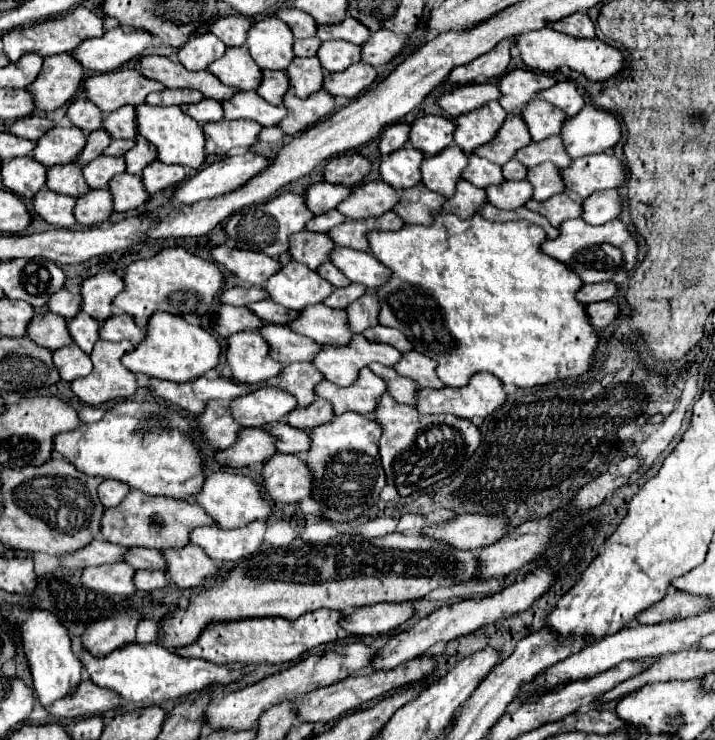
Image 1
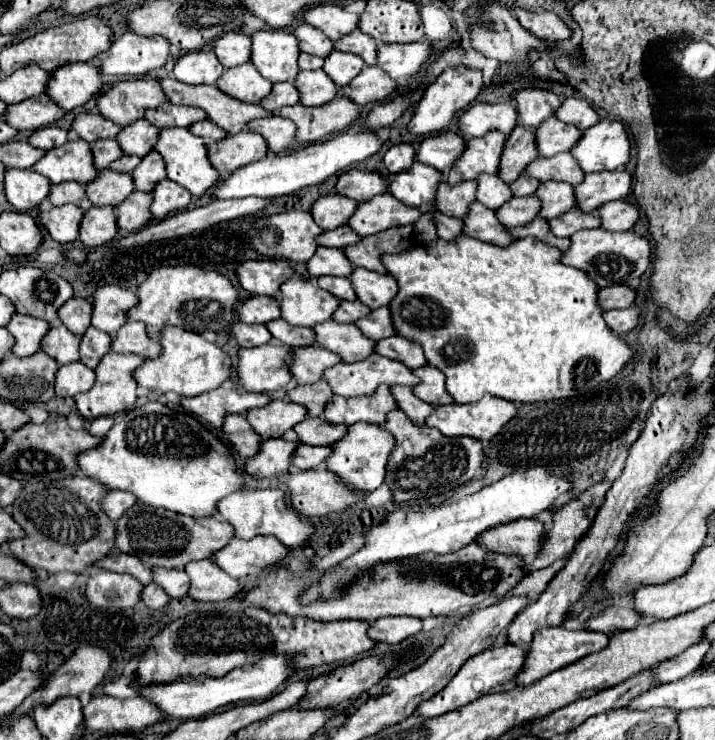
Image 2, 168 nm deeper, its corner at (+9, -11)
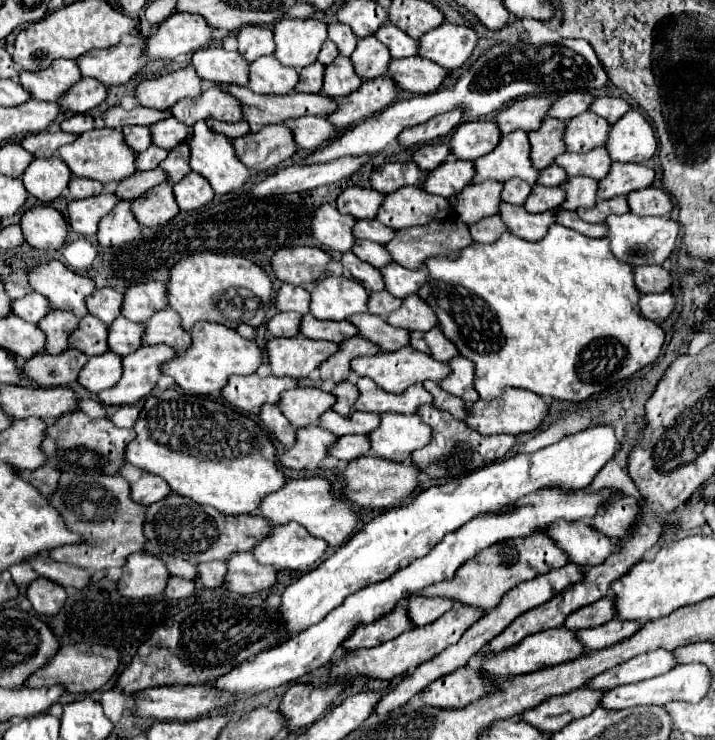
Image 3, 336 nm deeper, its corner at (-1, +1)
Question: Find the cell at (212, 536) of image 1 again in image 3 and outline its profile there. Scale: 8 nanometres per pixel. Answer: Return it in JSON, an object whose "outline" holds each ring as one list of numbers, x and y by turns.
{"outline":[[300,524,274,526,274,536,254,548,254,558,260,564,270,564,282,570,306,572,318,564,328,544,322,538,314,538]]}

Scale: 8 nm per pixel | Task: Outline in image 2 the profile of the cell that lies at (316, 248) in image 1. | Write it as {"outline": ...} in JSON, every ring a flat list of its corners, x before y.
{"outline":[[320,246,314,256,306,262,306,270,310,278,320,276,348,276,352,272,352,264,344,256,340,248,326,248]]}

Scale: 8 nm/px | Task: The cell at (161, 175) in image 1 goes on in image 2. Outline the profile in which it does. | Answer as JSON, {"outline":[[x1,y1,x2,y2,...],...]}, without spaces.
{"outline":[[160,180,152,190,152,198,154,200,152,200,150,212,156,220,160,220,172,212,188,208,192,194,172,180]]}

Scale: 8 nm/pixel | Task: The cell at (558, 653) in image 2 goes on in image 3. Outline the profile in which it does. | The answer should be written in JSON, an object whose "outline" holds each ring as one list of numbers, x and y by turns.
{"outline":[[610,620,598,628,586,628,586,630,576,630,578,640,582,640,582,644,590,650,602,650,602,648,610,648,614,644,624,642,626,638,630,638,634,632,638,632,640,622,638,620]]}

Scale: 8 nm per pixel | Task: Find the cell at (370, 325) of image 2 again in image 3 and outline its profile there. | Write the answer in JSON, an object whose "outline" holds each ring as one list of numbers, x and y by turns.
{"outline":[[418,294,408,296,402,302,402,308,398,308,398,312,392,312,388,316,388,322,394,326,410,328,410,332,432,330,438,326,438,318,436,318,434,310]]}

